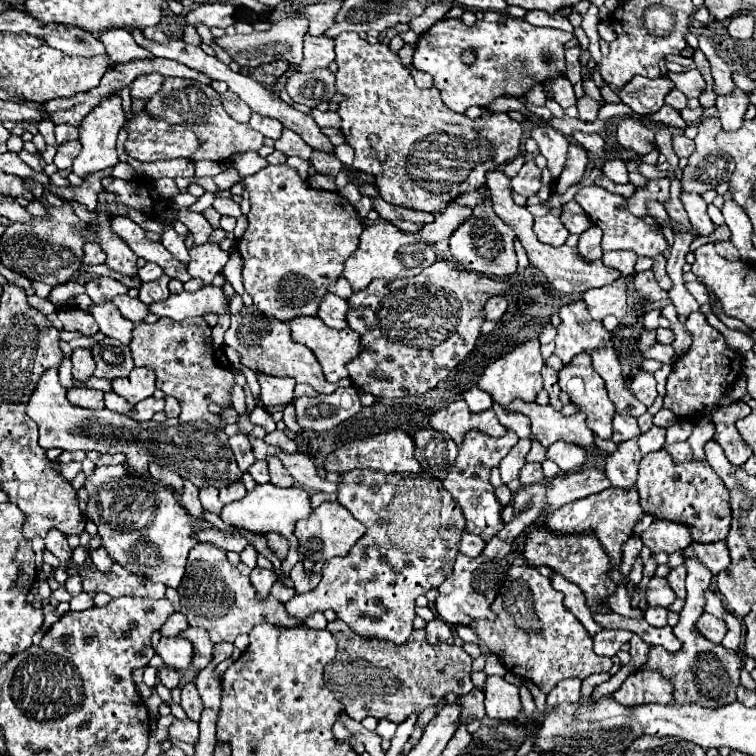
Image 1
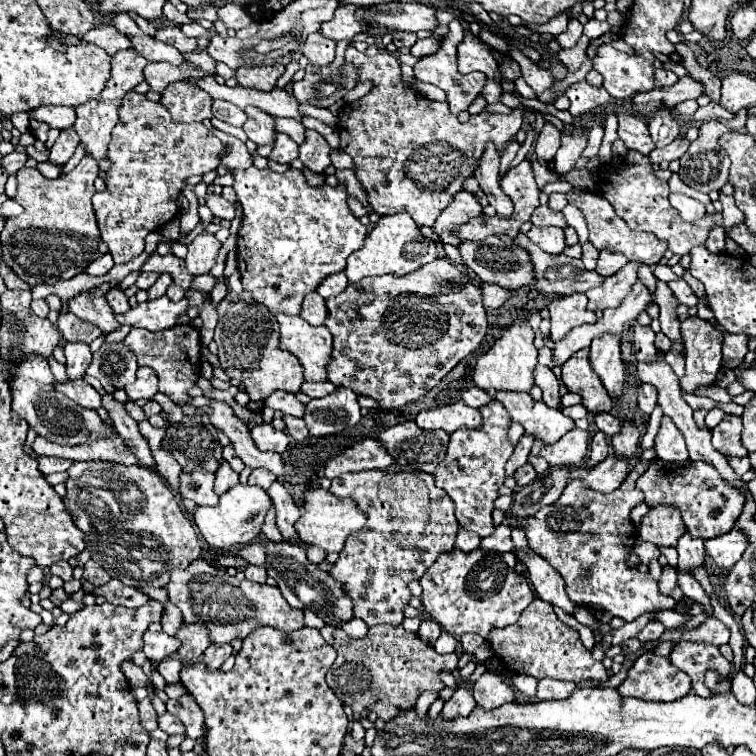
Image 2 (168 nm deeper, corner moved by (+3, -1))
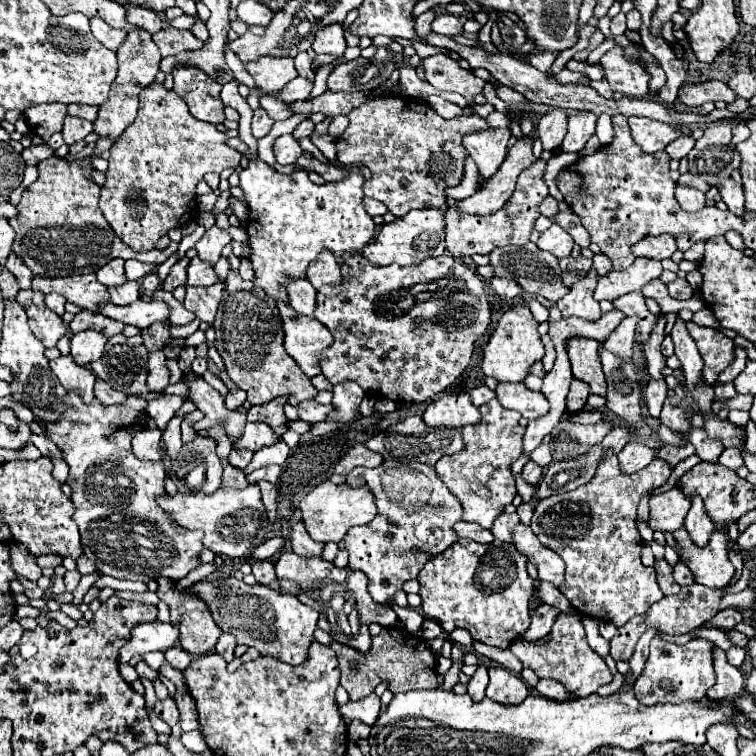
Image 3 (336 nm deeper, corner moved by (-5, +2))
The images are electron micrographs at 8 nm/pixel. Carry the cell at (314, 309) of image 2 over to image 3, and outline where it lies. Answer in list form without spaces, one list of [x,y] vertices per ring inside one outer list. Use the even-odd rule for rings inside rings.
[[[307,279],[289,281],[287,293],[289,293],[289,305],[291,305],[295,311],[313,317],[315,303],[317,303],[317,301],[315,301],[315,289],[313,289],[313,285],[311,285]]]

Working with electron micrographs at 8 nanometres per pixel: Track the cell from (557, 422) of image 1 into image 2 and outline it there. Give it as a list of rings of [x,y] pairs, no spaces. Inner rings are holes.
[[[497,392],[497,400],[507,408],[513,422],[519,422],[527,434],[543,444],[555,444],[563,434],[575,428],[573,418],[557,408],[549,408],[543,400],[533,400],[529,394]]]

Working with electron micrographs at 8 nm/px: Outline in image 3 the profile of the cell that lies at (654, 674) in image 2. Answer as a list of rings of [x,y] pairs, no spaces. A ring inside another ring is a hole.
[[[663,639],[651,641],[651,655],[645,663],[645,671],[635,681],[635,697],[643,705],[659,705],[659,703],[685,703],[685,701],[701,701],[707,697],[707,689],[715,685],[713,671],[713,643],[705,639],[693,639],[685,645],[675,645]]]

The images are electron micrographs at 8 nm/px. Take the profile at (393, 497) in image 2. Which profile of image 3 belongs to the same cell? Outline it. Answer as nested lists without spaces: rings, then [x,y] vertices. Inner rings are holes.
[[[391,459],[375,469],[359,467],[349,473],[347,483],[351,487],[367,485],[377,503],[375,519],[363,527],[351,527],[345,535],[349,567],[367,575],[369,593],[377,603],[389,605],[387,599],[391,599],[405,581],[415,579],[431,557],[457,541],[453,525],[461,521],[461,503],[439,481],[435,469],[421,463],[397,463]]]

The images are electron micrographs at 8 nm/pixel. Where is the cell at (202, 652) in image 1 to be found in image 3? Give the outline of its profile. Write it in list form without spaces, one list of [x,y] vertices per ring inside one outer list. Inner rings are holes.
[[[157,579],[157,595],[159,599],[163,599],[169,605],[171,611],[171,623],[179,629],[179,643],[181,647],[191,653],[191,655],[203,655],[203,653],[211,653],[215,649],[215,643],[221,635],[221,629],[215,625],[211,611],[207,607],[207,603],[203,599],[199,599],[191,589],[175,589],[175,581],[173,579]]]

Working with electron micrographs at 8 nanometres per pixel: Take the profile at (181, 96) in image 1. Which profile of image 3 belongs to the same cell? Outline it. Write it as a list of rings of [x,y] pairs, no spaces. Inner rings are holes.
[[[193,65],[173,69],[175,91],[181,95],[193,117],[217,125],[225,121],[224,104],[220,97],[222,85]]]

